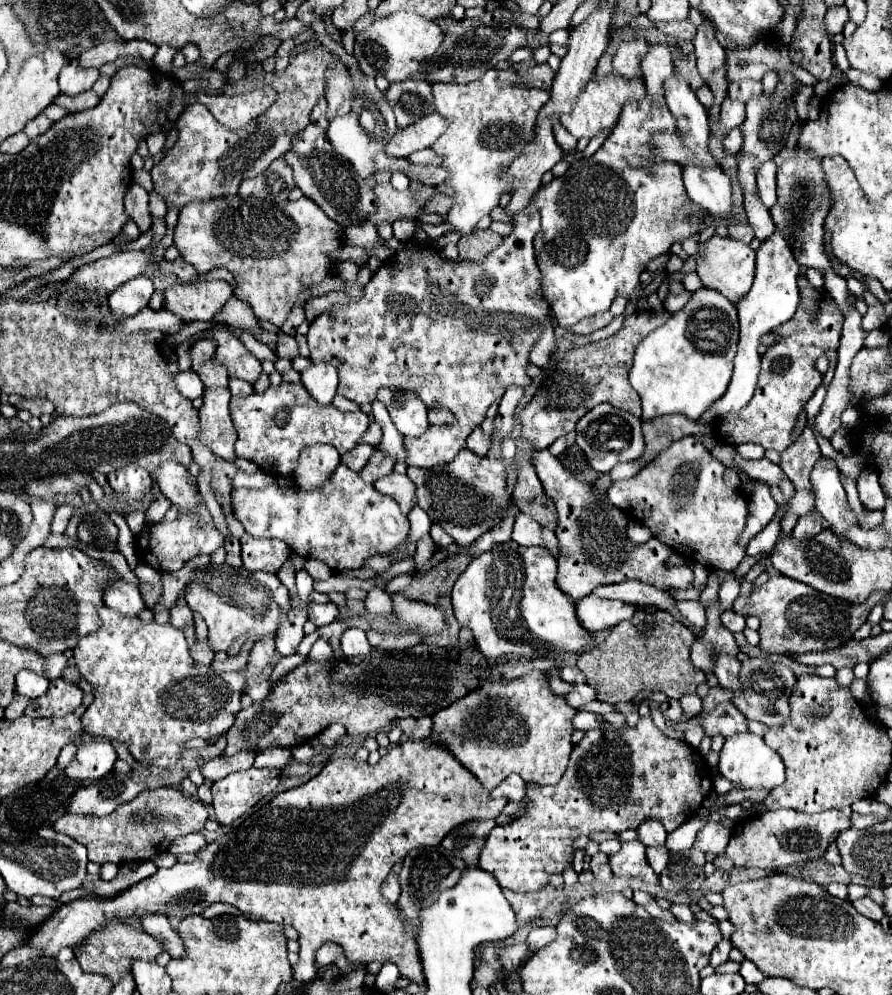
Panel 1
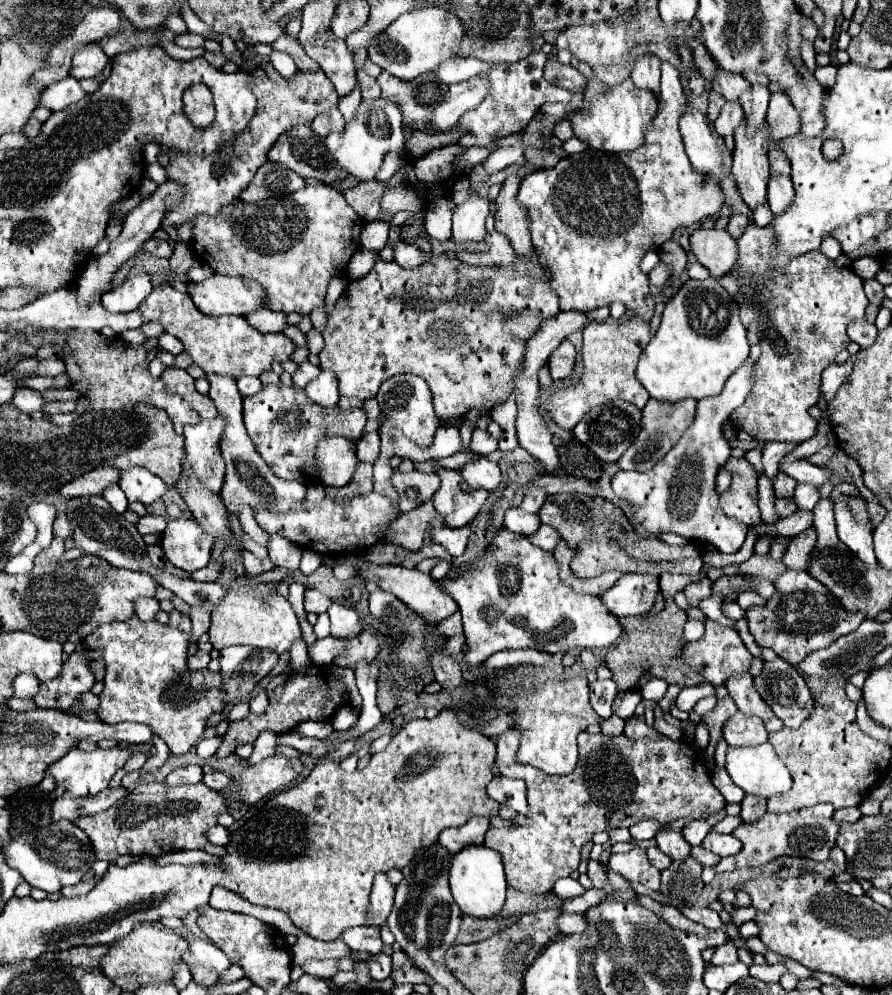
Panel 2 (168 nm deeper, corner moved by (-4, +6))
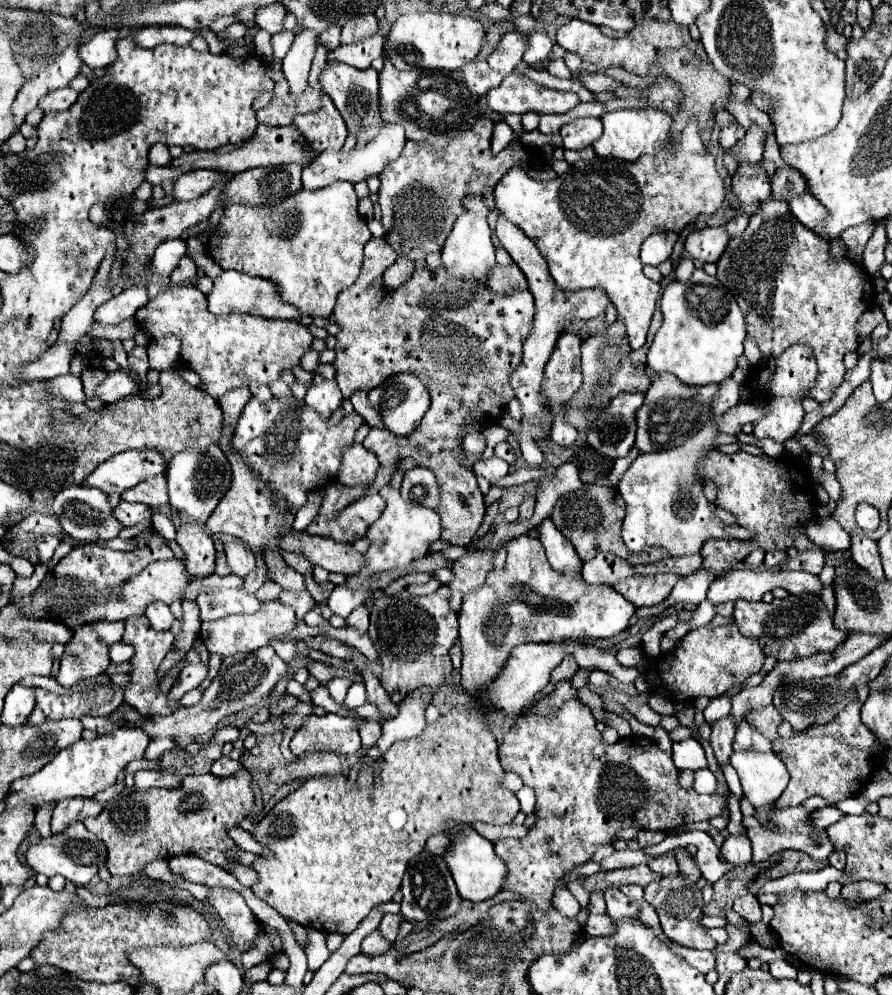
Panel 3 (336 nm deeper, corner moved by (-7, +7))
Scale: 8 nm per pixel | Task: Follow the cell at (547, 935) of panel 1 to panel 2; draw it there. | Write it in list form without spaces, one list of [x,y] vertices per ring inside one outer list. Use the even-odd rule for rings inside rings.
[[[560,915],[558,917],[558,925],[560,925],[560,931],[566,933],[566,935],[572,935],[572,933],[584,933],[586,929],[586,917],[584,915]]]

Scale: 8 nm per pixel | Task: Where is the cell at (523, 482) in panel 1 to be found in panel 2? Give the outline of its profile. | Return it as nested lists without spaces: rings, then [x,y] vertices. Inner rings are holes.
[[[530,487],[530,491],[526,493],[520,509],[526,513],[538,513],[538,509],[542,507],[542,503],[546,501],[546,491],[542,491],[540,487]]]

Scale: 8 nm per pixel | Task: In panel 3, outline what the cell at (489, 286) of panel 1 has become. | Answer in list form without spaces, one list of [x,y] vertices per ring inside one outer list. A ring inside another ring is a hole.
[[[373,238],[365,246],[365,258],[361,266],[361,274],[351,288],[339,292],[333,322],[339,324],[337,332],[337,346],[335,346],[335,380],[343,392],[343,398],[353,396],[357,390],[369,392],[385,378],[411,372],[423,378],[431,394],[431,408],[423,416],[423,422],[415,434],[409,438],[397,438],[387,429],[371,428],[363,446],[373,452],[379,464],[389,466],[397,464],[403,458],[411,456],[419,466],[431,469],[441,488],[441,500],[437,506],[437,514],[441,518],[441,540],[467,546],[475,536],[479,524],[485,516],[483,496],[477,486],[477,478],[472,469],[461,466],[455,456],[451,454],[453,448],[461,446],[461,440],[467,432],[481,432],[483,428],[497,424],[509,400],[513,400],[513,390],[509,386],[509,378],[513,370],[521,364],[521,342],[529,336],[533,326],[533,296],[527,290],[511,290],[511,292],[493,292],[485,282],[475,284],[475,280],[459,280],[445,272],[443,266],[437,268],[421,268],[415,270],[413,276],[395,290],[375,288],[373,282],[383,276],[387,268],[395,264],[397,252],[383,240]]]

